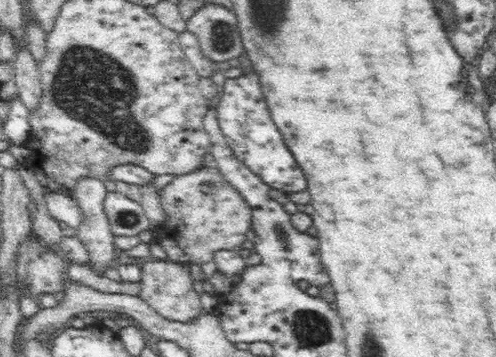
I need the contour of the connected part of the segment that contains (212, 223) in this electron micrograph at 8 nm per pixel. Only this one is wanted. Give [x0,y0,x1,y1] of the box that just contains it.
[156,166,252,265]

